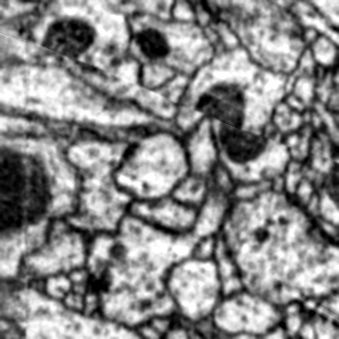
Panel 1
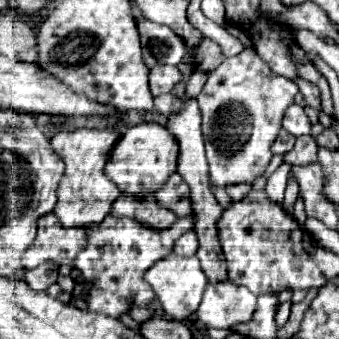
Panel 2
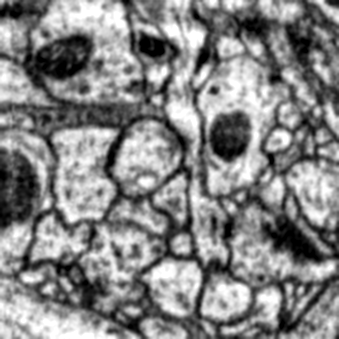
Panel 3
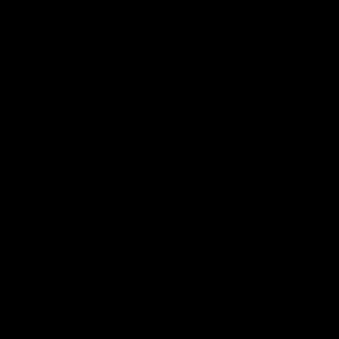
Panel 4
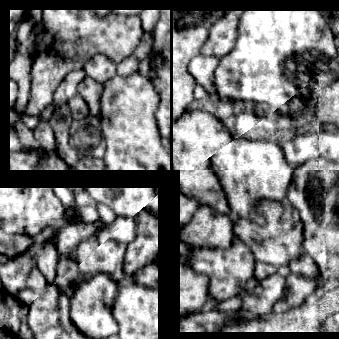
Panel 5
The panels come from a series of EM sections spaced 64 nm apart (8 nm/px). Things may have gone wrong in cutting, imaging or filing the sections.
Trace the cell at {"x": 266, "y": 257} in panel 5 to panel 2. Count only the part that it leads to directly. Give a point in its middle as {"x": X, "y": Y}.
{"x": 54, "y": 244}

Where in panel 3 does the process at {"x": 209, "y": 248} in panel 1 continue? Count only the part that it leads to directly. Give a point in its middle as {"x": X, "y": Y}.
{"x": 180, "y": 244}

